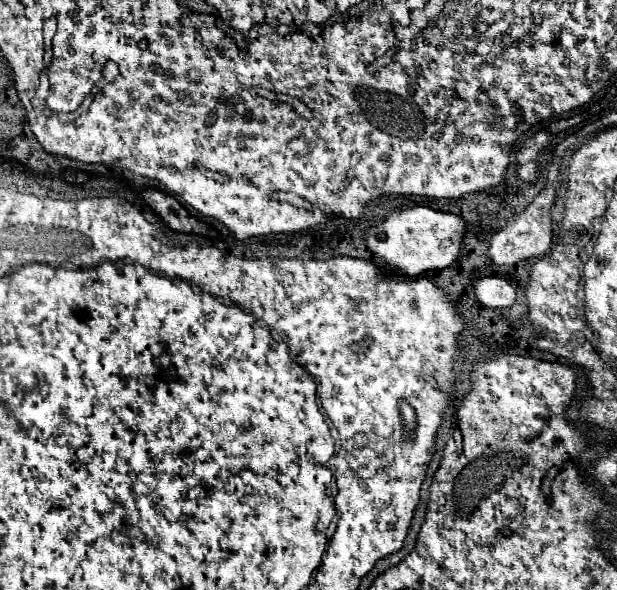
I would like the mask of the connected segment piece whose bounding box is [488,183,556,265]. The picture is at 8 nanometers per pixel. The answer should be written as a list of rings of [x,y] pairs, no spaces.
[[[554,183],[546,185],[536,197],[534,201],[512,219],[510,225],[498,229],[492,239],[490,239],[490,247],[488,247],[488,257],[496,263],[496,265],[516,265],[518,261],[530,259],[530,257],[542,257],[546,253],[550,253],[550,245],[552,245],[552,219],[550,219],[550,209],[554,203],[554,195],[556,195],[556,187]]]

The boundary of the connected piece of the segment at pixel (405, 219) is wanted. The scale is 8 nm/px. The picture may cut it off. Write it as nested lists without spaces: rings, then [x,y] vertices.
[[[402,207],[394,209],[386,215],[380,225],[368,227],[366,245],[378,255],[384,263],[388,263],[392,273],[402,275],[422,275],[426,271],[440,271],[452,265],[460,255],[460,243],[466,231],[464,219],[452,213],[440,213],[430,207]]]

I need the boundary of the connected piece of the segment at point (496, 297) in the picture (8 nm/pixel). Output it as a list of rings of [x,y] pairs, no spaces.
[[[486,277],[476,281],[474,285],[478,301],[488,309],[502,309],[510,307],[516,299],[514,287],[502,277]]]

